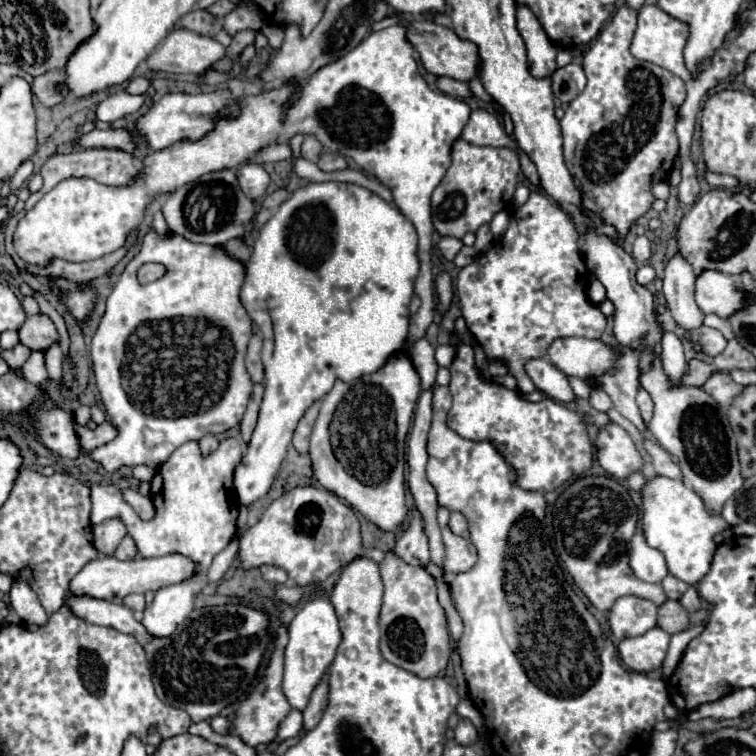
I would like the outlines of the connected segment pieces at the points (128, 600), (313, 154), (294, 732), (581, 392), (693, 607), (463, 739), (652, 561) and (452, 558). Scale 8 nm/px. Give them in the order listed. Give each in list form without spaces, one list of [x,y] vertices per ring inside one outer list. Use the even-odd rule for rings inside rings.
[[[128,594],[122,598],[122,604],[130,610],[144,610],[144,594]]]
[[[306,136],[304,138],[304,142],[302,142],[302,158],[316,162],[322,152],[324,152],[324,148],[322,148],[322,144],[314,136]]]
[[[292,710],[284,724],[280,724],[280,732],[278,732],[278,742],[284,742],[286,738],[296,738],[302,732],[302,714],[298,710]]]
[[[570,378],[570,384],[572,384],[572,388],[574,388],[574,394],[578,396],[578,398],[582,398],[582,400],[588,400],[588,396],[590,396],[590,390],[592,390],[592,386],[586,382],[586,380],[578,380],[578,378]]]
[[[690,586],[688,592],[680,598],[680,604],[682,604],[690,614],[696,612],[696,610],[700,610],[700,596],[698,596],[698,592],[696,592],[694,586]]]
[[[464,718],[458,722],[454,732],[456,732],[456,742],[460,742],[460,744],[472,744],[478,740],[478,732],[476,732],[474,724]]]
[[[638,532],[632,538],[630,566],[634,574],[644,582],[662,582],[668,576],[664,554],[646,544],[646,538]]]
[[[440,508],[438,510],[438,524],[440,524],[440,530],[442,530],[444,544],[446,544],[444,570],[452,572],[452,574],[468,572],[478,560],[476,548],[474,548],[474,544],[470,540],[452,534],[452,530],[448,528],[448,518],[450,518],[450,512],[446,508]]]

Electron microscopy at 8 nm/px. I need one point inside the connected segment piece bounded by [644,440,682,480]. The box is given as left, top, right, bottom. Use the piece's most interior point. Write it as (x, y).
(663, 463)

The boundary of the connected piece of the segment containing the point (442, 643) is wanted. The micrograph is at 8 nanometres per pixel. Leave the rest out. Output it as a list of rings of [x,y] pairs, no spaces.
[[[386,552],[380,562],[380,574],[384,580],[384,604],[380,614],[382,656],[420,678],[436,676],[448,666],[452,646],[446,616],[436,598],[434,578],[426,572],[426,568],[410,566],[394,552]]]

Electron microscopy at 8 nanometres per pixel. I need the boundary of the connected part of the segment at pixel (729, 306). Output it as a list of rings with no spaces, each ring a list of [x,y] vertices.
[[[702,272],[696,278],[696,302],[704,314],[730,318],[748,306],[750,296],[736,286],[732,276],[724,276],[722,272]]]

